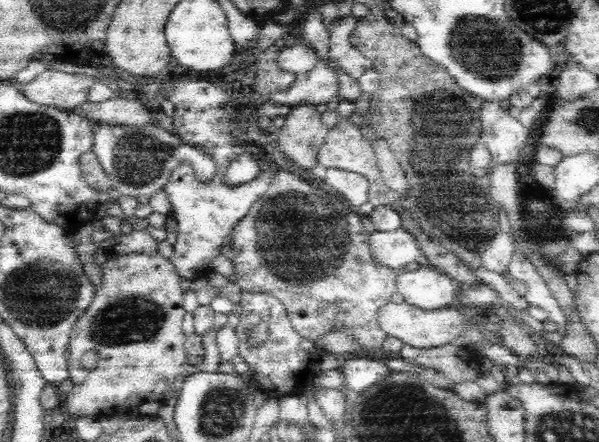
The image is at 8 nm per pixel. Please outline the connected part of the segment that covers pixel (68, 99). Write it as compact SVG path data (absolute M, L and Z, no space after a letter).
M44 70L30 83L22 84L17 82L17 89L21 91L31 102L37 102L37 104L45 104L47 106L53 106L60 111L67 111L73 106L81 102L85 102L88 99L89 88L93 86L95 82L107 81L99 75L90 76L85 73L66 73L61 71Z

